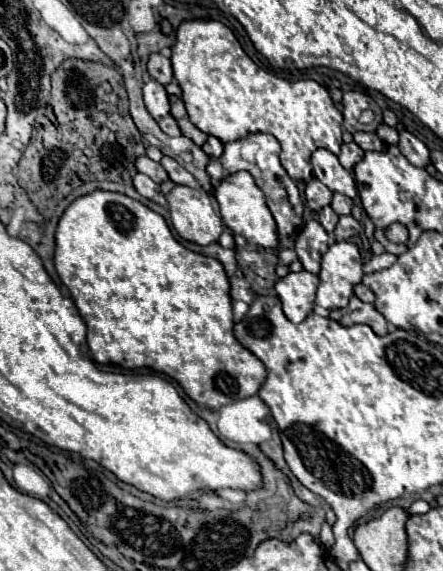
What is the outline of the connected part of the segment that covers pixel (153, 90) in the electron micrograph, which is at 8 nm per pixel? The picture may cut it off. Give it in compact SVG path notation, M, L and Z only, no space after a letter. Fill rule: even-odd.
M150 80L144 84L144 104L148 112L158 120L166 114L170 114L170 104L168 104L168 94L162 84L156 80Z

